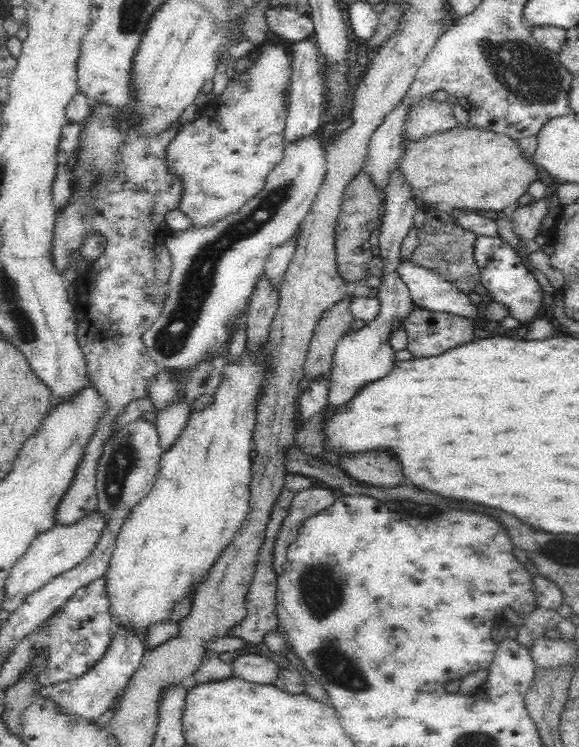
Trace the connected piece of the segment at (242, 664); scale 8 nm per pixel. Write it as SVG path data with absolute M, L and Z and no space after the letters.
M260 653L236 654L231 666L236 677L256 684L272 684L279 670L274 662Z

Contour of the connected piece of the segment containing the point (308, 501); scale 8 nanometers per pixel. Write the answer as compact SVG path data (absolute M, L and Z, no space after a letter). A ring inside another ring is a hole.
M312 487L294 496L288 517L284 520L280 532L276 536L276 544L272 550L271 569L275 572L277 580L281 578L280 574L284 572L290 546L296 540L297 533L304 525L304 521L328 508L334 502L336 502L336 496L328 488Z

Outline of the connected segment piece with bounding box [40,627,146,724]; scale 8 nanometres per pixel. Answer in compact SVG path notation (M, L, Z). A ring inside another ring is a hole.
M115 628L110 639L103 658L83 675L42 686L40 693L59 707L59 712L63 712L66 716L78 716L79 720L87 720L88 724L92 724L100 716L104 716L112 708L112 704L122 696L131 676L140 666L146 648L139 637L135 636L135 632L131 632L127 628Z

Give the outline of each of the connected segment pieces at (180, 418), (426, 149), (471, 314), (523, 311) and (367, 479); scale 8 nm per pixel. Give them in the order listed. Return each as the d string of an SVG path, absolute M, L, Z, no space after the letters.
M176 400L176 404L169 405L168 408L164 408L158 414L155 427L159 434L159 443L162 450L165 451L170 448L176 438L179 437L191 411L182 400Z
M459 127L443 130L423 136L415 141L405 139L397 169L410 185L411 195L424 204L446 204L444 208L465 211L502 211L506 206L514 204L526 192L530 182L538 180L536 164L527 160L519 151L516 140L510 136L490 132L487 129Z
M400 256L397 273L399 274L400 280L407 286L414 305L424 307L431 311L452 313L458 316L463 316L463 318L471 321L479 328L490 326L490 324L494 324L494 326L501 325L501 322L491 322L490 320L487 320L484 313L481 312L482 303L473 303L470 301L470 298L464 291L458 289L456 285L448 282L445 278L442 278L435 270L418 266L414 261L404 259Z
M477 235L473 244L473 257L480 271L481 284L490 292L488 299L508 307L509 316L516 318L522 325L532 320L536 310L541 307L542 288L510 245L500 236Z
M386 452L357 453L340 457L339 469L352 480L376 488L395 488L404 484L398 460Z

